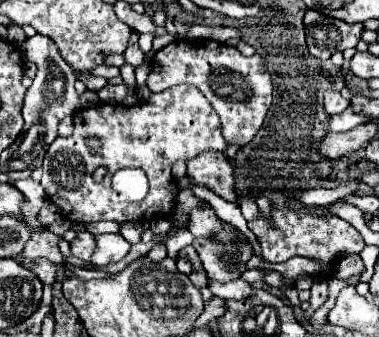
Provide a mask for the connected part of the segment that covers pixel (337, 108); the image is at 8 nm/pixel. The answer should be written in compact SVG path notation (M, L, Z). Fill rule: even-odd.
M328 90L324 94L324 110L326 114L334 116L334 114L340 114L350 102L346 98L342 98L342 94L338 90Z

